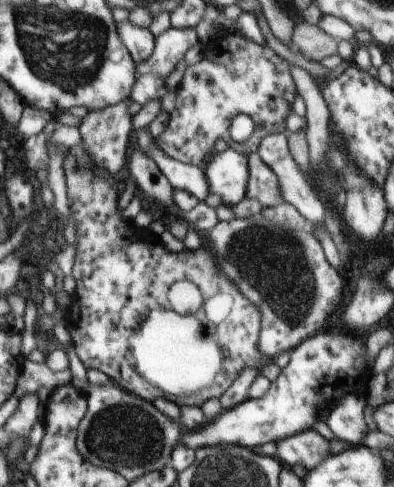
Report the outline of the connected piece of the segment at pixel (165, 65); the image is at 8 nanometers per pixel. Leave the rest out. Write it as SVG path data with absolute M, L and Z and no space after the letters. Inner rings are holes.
M170 28L154 39L151 74L159 78L167 78L184 59L188 49L198 43L196 29Z

